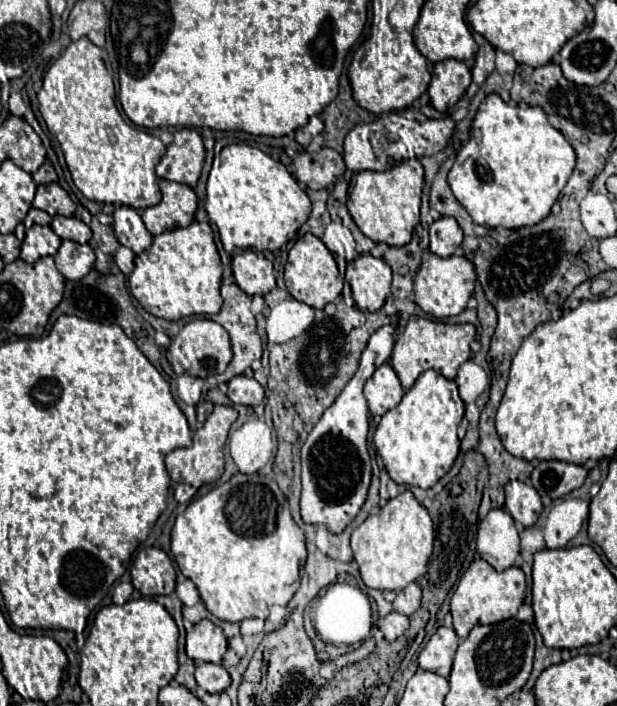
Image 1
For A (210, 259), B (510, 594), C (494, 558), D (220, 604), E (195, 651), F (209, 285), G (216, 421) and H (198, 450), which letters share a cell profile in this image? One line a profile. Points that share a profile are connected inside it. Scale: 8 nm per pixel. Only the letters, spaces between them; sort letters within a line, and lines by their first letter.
A F
B
C
D
E
G H

